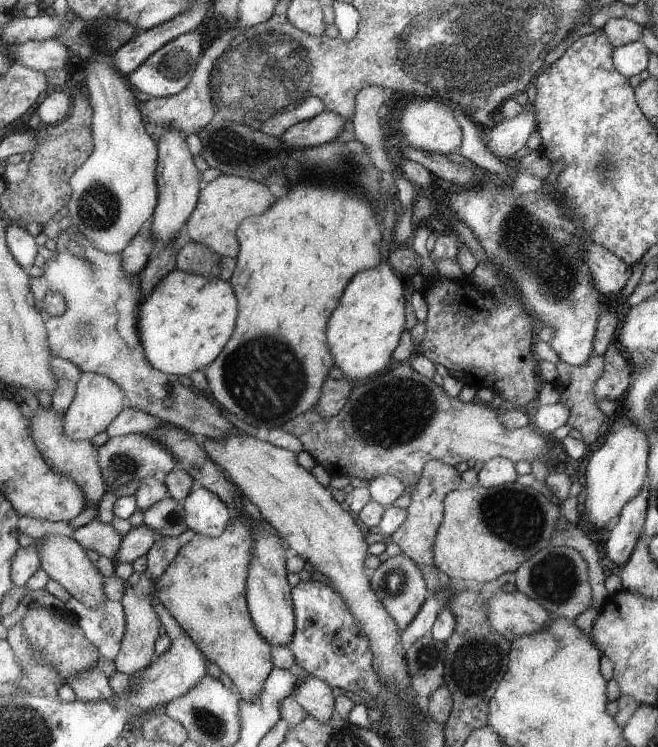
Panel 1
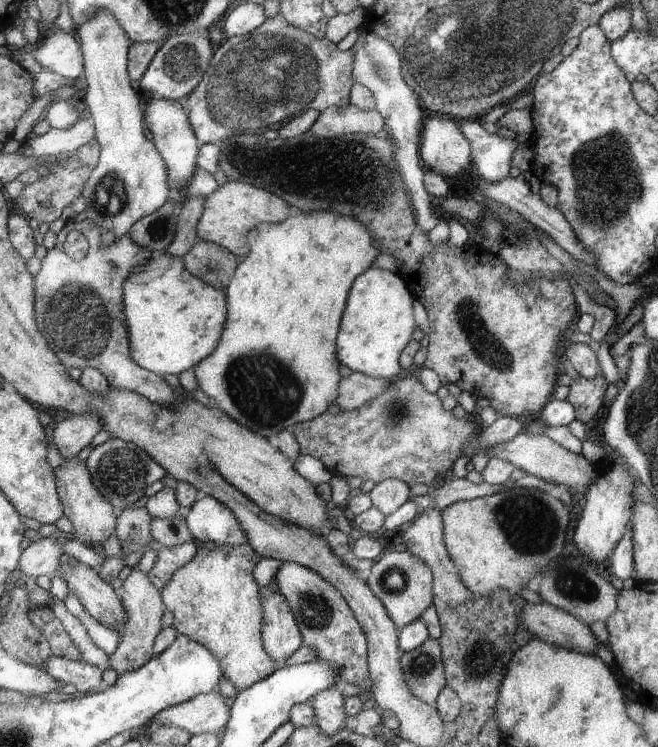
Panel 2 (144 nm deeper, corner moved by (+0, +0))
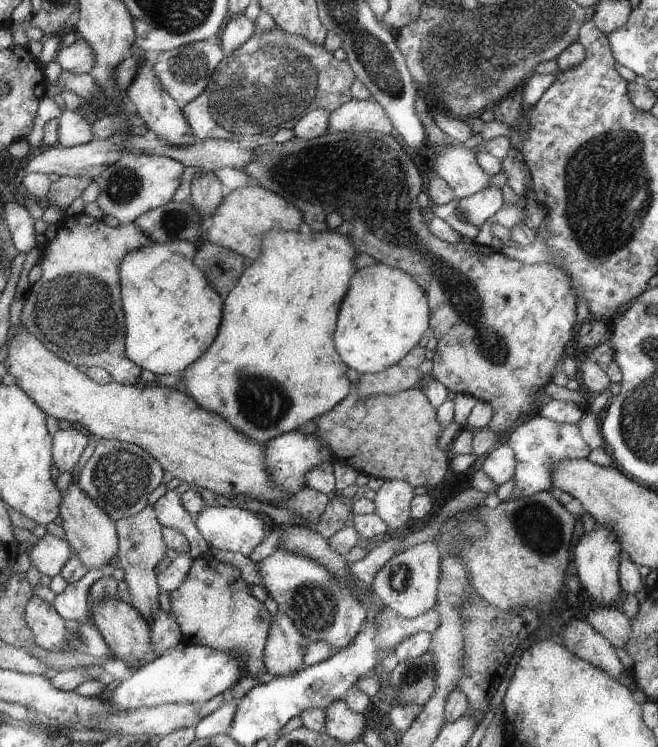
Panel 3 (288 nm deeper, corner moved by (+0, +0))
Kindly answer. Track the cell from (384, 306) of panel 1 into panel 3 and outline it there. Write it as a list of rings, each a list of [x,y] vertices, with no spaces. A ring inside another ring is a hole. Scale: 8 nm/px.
[[[371,264],[357,270],[353,274],[353,280],[349,282],[349,292],[345,294],[345,300],[341,300],[341,312],[337,312],[337,332],[333,332],[333,344],[337,344],[341,362],[345,362],[345,366],[349,366],[349,370],[353,370],[355,374],[385,372],[387,368],[393,368],[411,348],[415,348],[429,326],[427,320],[429,300],[425,300],[425,292],[421,290],[421,286],[417,286],[413,278],[397,268]]]

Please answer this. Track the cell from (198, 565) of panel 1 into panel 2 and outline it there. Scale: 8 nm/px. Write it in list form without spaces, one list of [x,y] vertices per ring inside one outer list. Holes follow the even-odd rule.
[[[199,544],[195,558],[179,568],[169,584],[161,588],[161,600],[165,610],[173,614],[173,628],[177,634],[213,652],[221,662],[223,676],[235,684],[237,692],[251,688],[283,668],[283,664],[263,652],[263,598],[259,598],[259,588],[251,576],[257,560],[259,554],[249,544],[215,546],[213,550],[205,550],[205,546]]]

